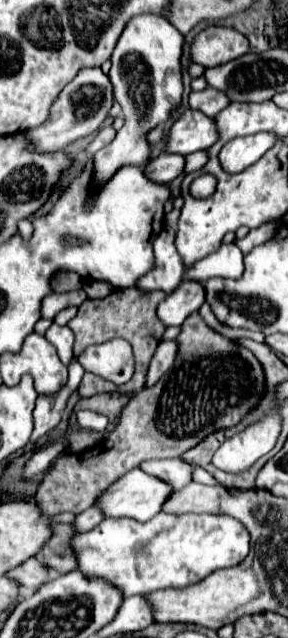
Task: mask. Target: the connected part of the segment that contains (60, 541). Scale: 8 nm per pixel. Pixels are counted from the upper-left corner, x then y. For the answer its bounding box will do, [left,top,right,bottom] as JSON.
[36,524,76,574]

